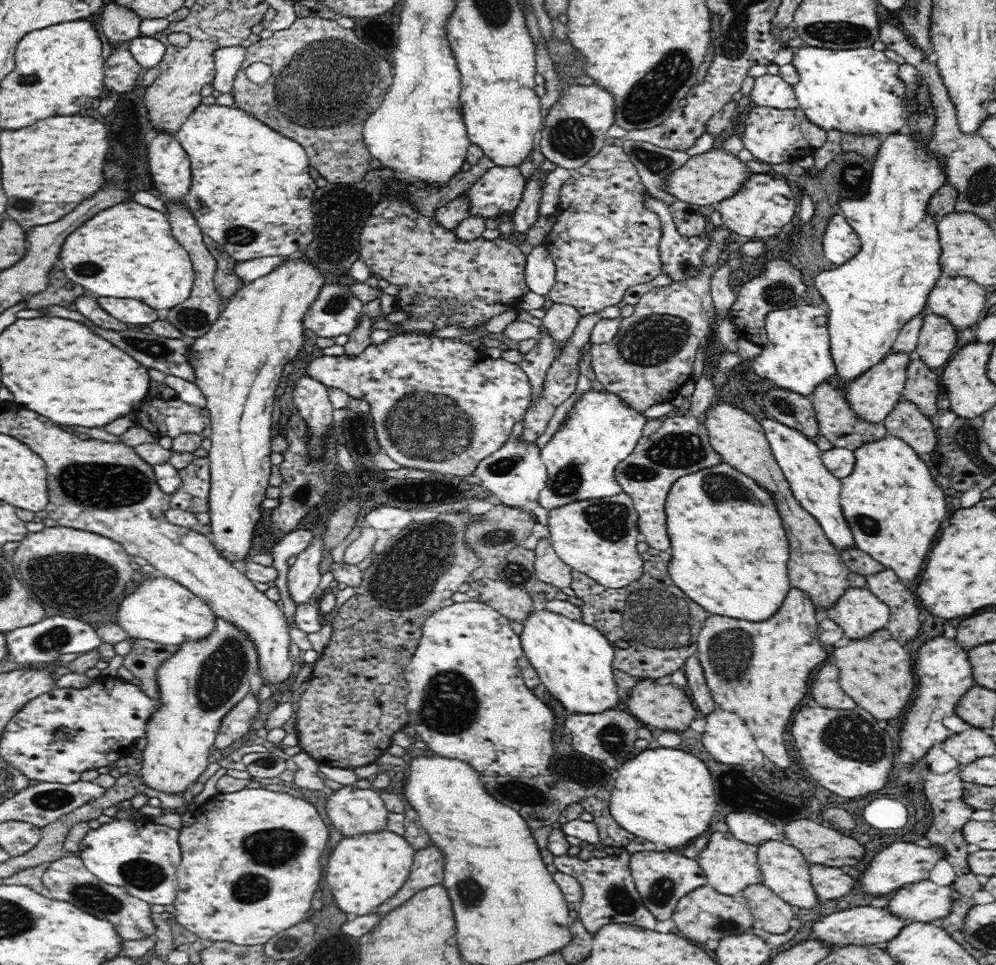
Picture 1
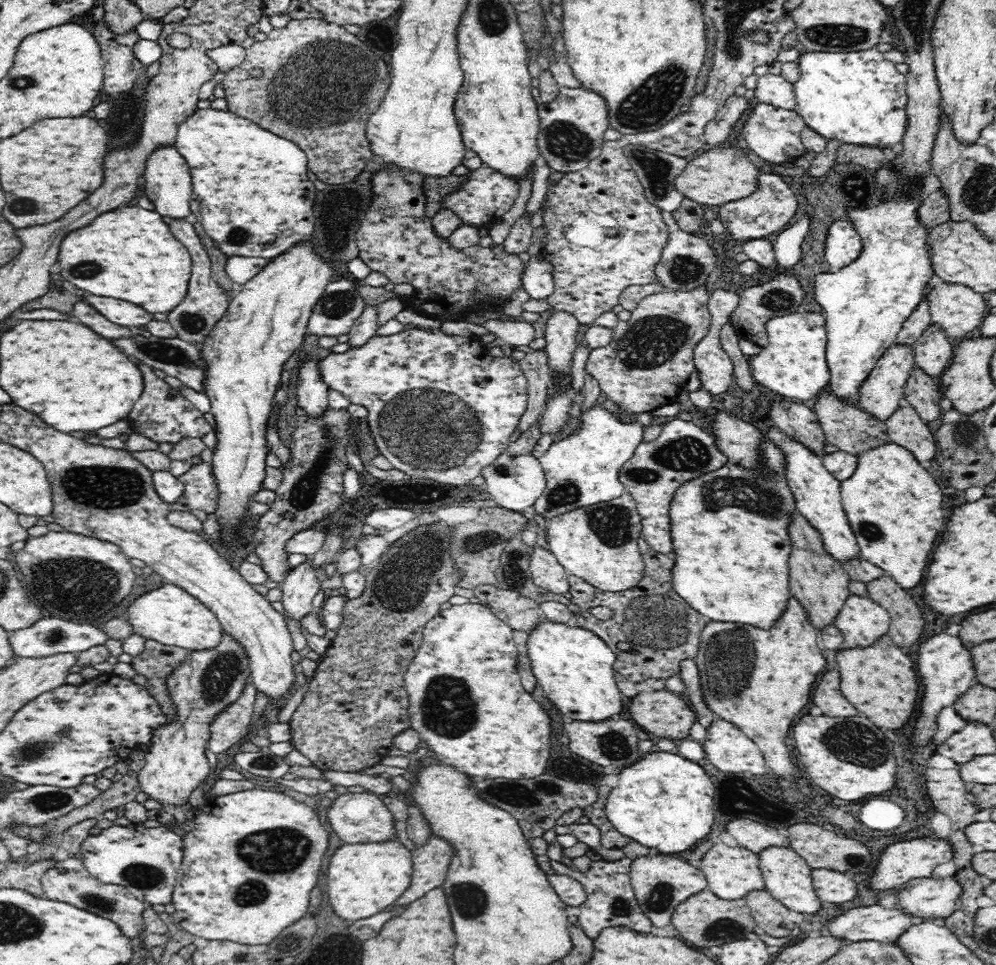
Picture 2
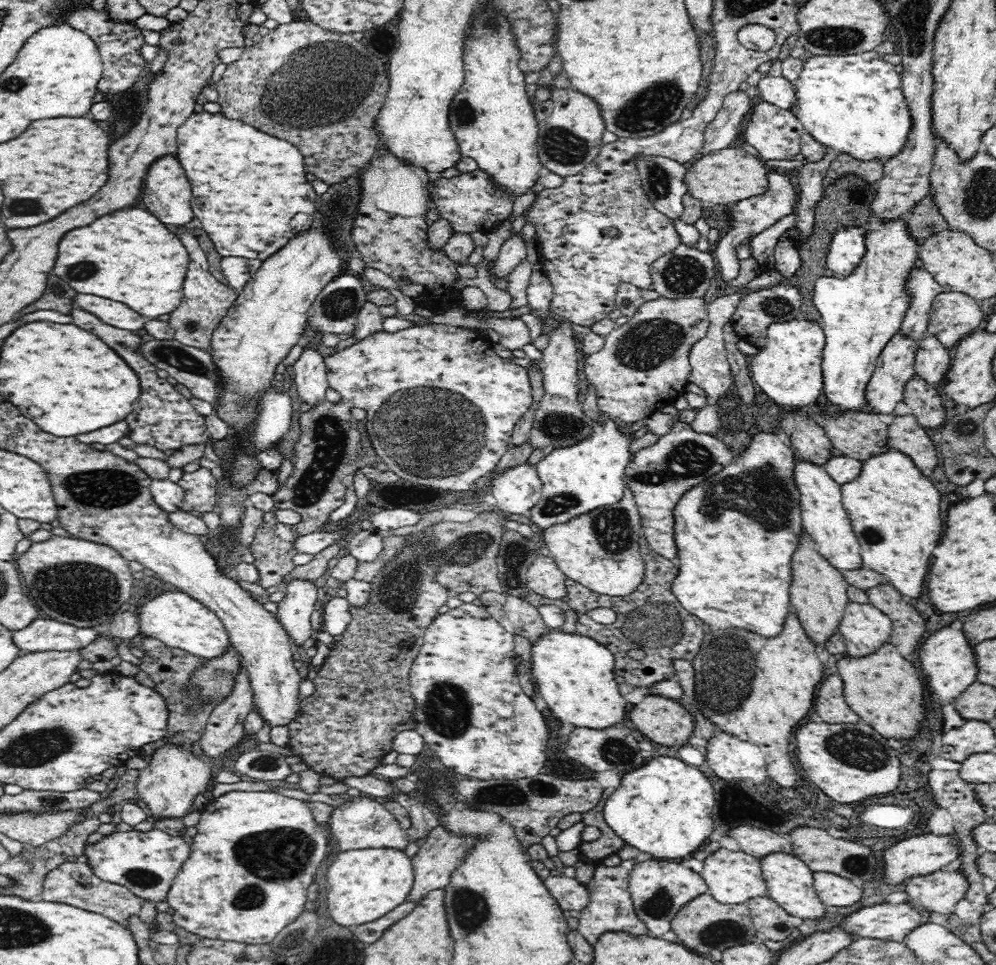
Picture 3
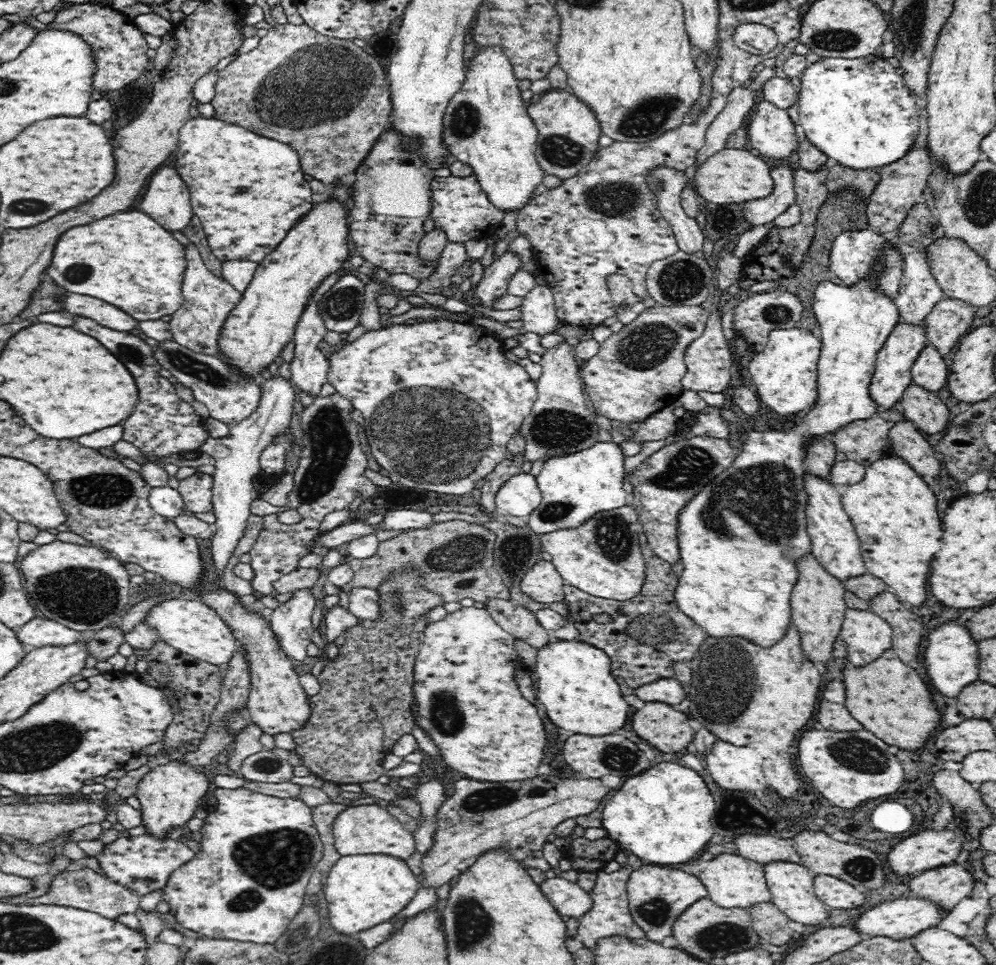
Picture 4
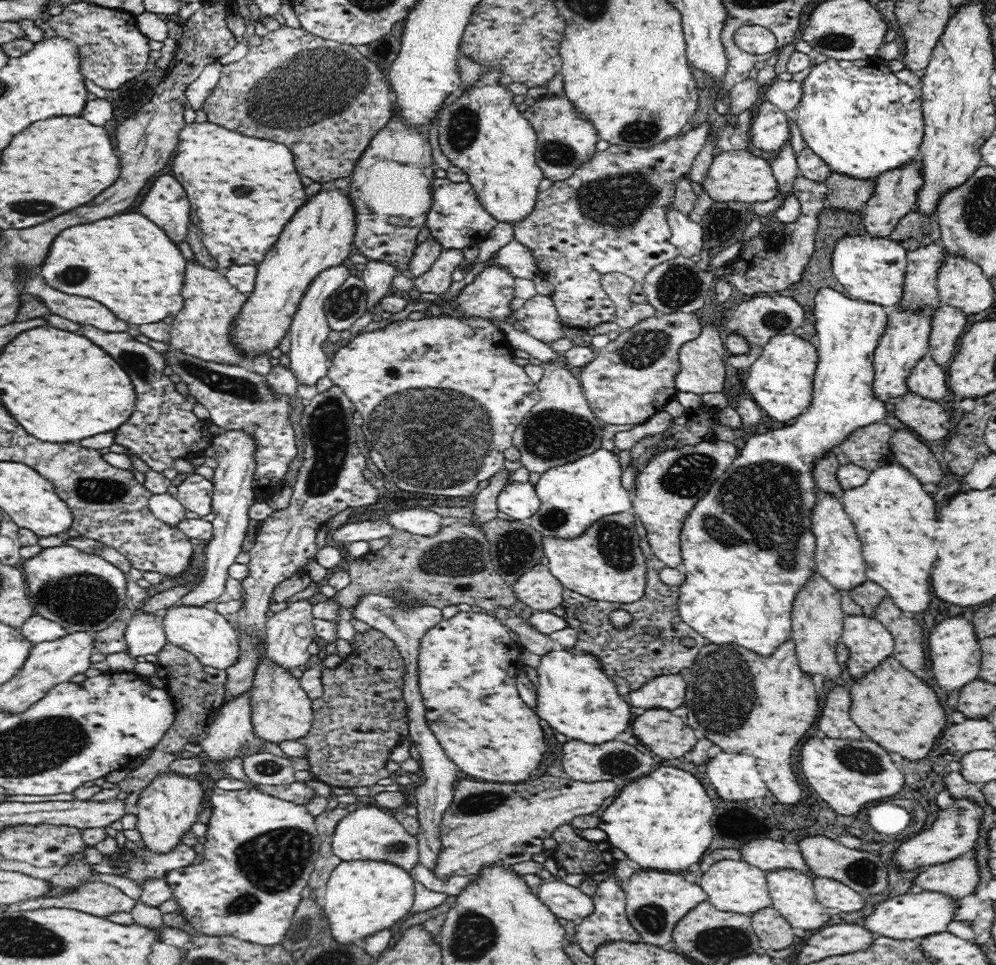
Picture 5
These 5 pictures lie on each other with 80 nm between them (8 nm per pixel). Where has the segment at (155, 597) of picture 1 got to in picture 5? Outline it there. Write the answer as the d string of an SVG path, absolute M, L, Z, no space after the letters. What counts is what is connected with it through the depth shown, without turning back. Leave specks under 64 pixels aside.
M212 606L171 607L159 613L163 618L163 630L167 640L190 652L205 666L226 671L240 659L239 633L229 617L218 614Z

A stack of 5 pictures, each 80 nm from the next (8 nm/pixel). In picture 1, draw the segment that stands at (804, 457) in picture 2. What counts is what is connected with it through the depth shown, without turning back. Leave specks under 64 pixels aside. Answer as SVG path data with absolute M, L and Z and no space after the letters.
M766 417L761 420L766 439L769 440L773 455L789 482L793 495L806 512L816 518L823 528L828 540L838 550L854 548L855 542L852 531L844 518L840 502L841 479L836 478L823 463L820 444L818 441L808 439L795 428L788 428L785 424L776 422L773 418Z

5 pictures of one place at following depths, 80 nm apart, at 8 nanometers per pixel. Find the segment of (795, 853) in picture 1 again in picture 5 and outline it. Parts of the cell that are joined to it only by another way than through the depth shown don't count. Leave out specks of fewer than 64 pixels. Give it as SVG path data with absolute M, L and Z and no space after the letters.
M797 870L766 872L773 907L794 927L818 930L831 920L831 911L818 902L813 878Z

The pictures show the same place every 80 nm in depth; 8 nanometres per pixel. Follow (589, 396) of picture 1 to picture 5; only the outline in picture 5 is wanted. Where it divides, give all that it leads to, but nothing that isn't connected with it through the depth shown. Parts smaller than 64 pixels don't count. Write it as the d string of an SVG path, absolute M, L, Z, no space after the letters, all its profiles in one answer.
M602 448L574 462L550 468L535 485L541 503L538 512L527 520L529 525L543 537L576 538L604 516L632 511L632 495L622 487L620 476L617 454Z

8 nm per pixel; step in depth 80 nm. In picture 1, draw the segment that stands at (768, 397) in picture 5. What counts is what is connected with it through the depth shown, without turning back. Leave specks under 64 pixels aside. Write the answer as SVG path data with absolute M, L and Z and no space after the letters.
M799 302L792 308L772 310L765 318L767 342L764 344L761 354L754 357L754 362L752 362L754 372L764 380L772 380L777 388L783 388L802 396L812 394L820 382L824 382L832 374L837 373L830 352L830 337L827 329L828 313L828 307L824 303L816 307Z

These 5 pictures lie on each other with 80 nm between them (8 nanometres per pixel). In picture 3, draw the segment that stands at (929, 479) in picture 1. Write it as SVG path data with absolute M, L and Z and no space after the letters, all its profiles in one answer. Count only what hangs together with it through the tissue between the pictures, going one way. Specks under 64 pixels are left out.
M889 449L862 462L856 480L841 485L843 507L862 548L863 566L885 576L904 596L918 598L934 548L944 530L940 494L909 456Z

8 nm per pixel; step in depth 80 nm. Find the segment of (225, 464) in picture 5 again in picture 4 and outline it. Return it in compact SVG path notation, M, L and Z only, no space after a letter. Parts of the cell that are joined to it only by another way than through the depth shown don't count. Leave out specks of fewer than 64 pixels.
M281 375L263 378L260 389L262 396L258 409L242 422L229 425L227 436L222 438L208 437L200 446L201 453L210 454L215 458L215 473L213 474L213 512L216 516L214 536L211 539L212 562L214 576L222 578L224 568L228 566L240 538L244 536L246 521L250 516L250 503L260 496L255 490L252 479L258 477L262 461L262 452L280 433L287 433L290 428L290 418L295 402L293 381Z

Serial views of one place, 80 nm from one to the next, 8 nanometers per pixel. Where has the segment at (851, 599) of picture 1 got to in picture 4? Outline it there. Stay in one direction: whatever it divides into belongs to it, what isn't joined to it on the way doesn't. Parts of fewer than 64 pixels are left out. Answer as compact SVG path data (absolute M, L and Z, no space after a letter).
M846 609L843 626L841 627L840 638L847 645L847 659L854 667L864 667L876 660L880 654L893 646L892 628L880 616L872 613L869 609Z

